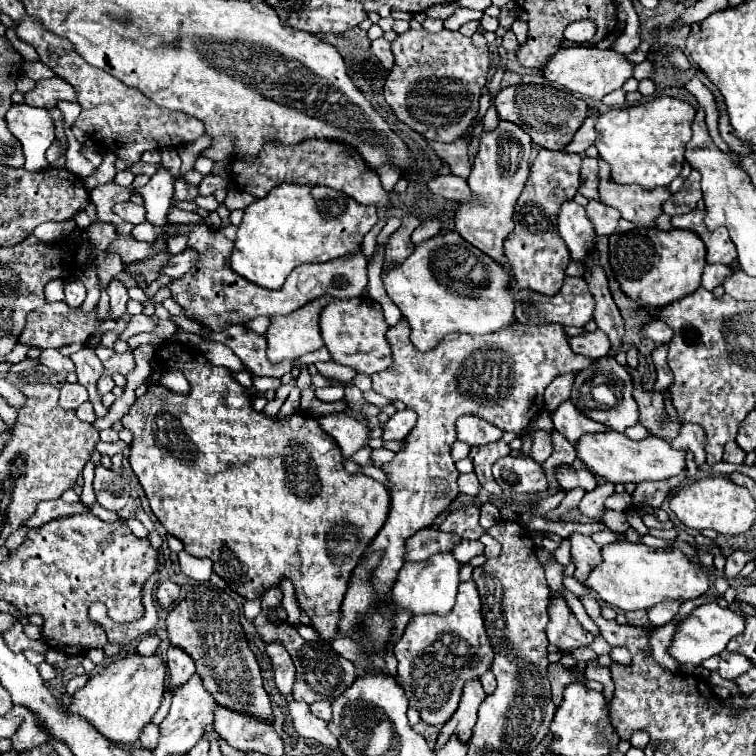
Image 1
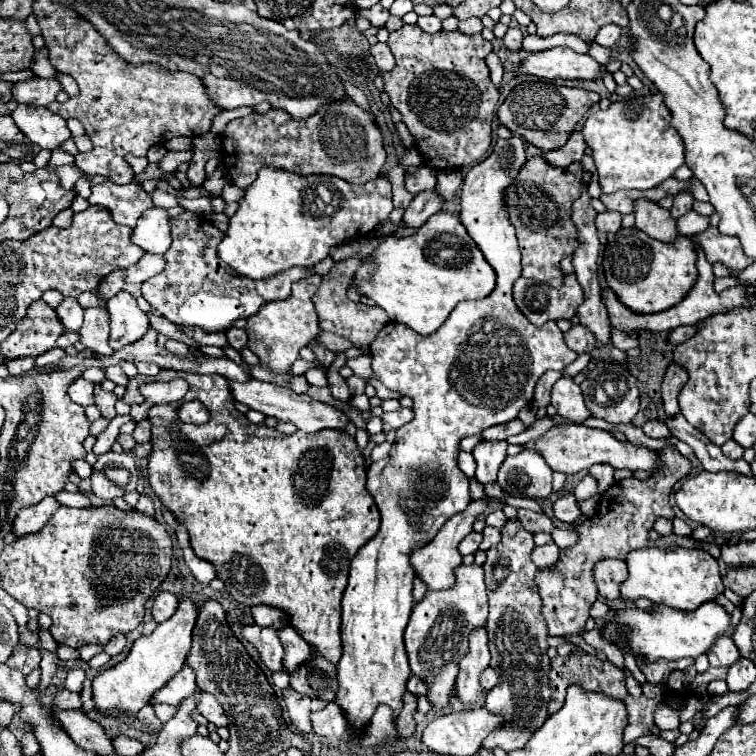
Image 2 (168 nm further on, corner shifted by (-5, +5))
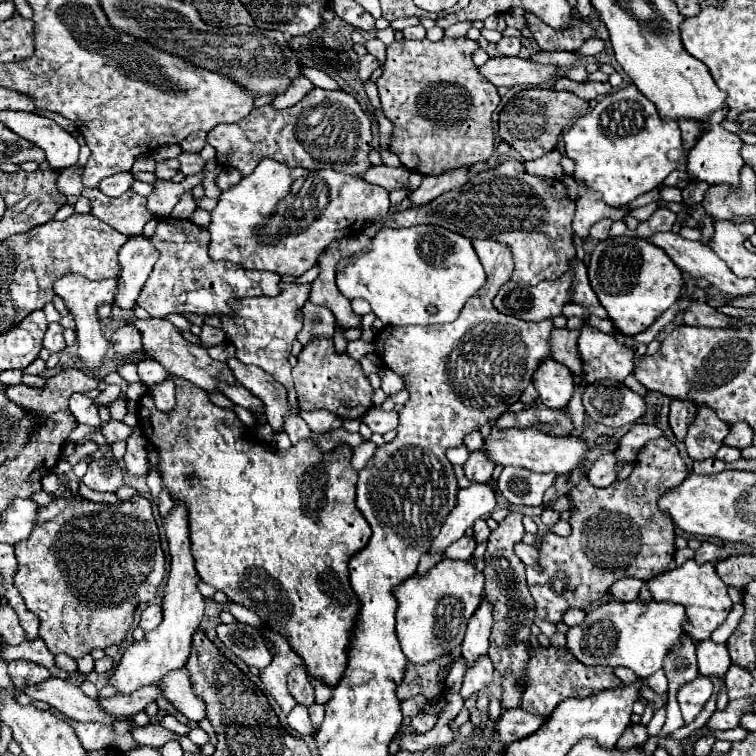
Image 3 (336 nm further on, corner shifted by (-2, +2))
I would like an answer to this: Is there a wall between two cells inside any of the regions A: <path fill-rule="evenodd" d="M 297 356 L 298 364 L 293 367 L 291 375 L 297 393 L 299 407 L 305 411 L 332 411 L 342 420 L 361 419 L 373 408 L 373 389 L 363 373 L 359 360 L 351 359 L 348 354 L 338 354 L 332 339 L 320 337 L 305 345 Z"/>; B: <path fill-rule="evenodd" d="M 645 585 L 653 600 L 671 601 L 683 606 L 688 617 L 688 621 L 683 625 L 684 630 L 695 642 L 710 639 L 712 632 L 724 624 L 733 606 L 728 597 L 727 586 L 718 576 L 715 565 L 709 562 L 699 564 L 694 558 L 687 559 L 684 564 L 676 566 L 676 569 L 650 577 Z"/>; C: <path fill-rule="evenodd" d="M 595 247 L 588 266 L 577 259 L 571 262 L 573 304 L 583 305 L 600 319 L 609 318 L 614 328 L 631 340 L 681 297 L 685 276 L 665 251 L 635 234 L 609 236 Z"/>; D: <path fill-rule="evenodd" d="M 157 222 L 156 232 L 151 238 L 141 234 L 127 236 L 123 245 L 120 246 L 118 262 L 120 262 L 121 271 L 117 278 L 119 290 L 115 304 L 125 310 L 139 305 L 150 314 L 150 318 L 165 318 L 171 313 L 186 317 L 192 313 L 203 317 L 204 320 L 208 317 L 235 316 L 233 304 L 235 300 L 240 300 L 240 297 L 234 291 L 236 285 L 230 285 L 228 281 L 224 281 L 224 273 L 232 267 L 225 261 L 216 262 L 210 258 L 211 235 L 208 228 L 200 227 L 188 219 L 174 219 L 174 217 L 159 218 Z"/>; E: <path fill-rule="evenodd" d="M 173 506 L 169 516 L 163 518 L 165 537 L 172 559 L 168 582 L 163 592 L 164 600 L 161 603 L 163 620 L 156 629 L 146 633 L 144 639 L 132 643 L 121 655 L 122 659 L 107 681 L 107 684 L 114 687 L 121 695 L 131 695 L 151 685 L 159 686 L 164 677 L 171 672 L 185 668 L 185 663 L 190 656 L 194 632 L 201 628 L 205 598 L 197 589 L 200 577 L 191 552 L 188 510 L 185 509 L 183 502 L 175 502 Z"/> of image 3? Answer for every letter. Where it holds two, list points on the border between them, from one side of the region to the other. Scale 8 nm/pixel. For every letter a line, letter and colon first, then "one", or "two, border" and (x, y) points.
A: one
B: one
C: two, border (587, 266), (586, 272), (589, 284), (609, 317)
D: two, border (151, 238), (151, 243), (159, 251), (159, 255), (137, 294), (136, 304)
E: one

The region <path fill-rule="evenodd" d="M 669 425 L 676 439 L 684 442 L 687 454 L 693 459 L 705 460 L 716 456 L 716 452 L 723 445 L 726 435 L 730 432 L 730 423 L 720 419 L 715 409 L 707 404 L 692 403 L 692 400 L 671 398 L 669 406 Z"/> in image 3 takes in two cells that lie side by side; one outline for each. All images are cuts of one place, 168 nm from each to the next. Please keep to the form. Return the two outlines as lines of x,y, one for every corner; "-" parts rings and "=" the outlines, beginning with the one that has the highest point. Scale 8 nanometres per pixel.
671,398
668,419
676,439
680,441
685,439
688,425
691,425
696,413
697,406
692,400
=
698,404
696,416
688,425
685,439
687,454
693,459
705,460
716,456
730,432
730,423
720,419
715,409

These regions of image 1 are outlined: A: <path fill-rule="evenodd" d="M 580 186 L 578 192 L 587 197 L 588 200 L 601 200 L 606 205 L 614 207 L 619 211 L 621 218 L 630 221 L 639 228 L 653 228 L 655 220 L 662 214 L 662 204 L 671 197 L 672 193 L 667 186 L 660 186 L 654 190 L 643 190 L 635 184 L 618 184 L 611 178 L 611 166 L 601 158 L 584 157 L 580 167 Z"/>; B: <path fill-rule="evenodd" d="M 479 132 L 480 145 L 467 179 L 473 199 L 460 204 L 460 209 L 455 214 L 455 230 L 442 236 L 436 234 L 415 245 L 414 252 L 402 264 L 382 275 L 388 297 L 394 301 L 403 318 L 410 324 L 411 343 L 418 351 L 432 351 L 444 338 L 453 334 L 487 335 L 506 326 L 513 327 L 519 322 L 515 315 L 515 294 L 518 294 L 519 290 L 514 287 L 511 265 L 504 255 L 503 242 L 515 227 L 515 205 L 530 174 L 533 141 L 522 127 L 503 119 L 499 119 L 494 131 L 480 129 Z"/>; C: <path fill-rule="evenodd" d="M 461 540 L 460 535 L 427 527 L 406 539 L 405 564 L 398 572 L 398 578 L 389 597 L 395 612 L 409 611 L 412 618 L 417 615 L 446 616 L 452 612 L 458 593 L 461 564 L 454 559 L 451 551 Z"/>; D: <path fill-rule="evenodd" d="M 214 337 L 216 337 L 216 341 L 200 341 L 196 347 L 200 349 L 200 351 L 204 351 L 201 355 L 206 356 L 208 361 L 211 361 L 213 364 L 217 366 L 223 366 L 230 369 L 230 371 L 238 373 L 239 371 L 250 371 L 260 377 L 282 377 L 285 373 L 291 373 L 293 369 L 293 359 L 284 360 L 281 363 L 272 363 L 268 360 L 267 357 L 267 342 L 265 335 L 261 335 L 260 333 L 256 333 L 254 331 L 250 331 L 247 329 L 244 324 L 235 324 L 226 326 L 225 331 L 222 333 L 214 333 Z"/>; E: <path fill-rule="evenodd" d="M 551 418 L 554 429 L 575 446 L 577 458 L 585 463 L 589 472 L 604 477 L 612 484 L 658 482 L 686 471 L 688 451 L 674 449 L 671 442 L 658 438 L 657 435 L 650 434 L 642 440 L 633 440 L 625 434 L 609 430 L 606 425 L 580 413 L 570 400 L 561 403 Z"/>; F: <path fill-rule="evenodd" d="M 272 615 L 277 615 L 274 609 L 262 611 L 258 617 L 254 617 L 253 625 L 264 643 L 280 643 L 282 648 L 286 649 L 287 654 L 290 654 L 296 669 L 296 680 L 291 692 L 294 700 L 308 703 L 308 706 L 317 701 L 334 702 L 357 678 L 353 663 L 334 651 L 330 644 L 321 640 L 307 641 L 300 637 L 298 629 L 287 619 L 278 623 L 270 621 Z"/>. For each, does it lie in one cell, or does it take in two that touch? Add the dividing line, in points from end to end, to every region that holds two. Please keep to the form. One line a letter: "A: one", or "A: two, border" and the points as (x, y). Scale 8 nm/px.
A: two, border (597, 159), (597, 193), (600, 199)
B: two, border (455, 229), (468, 242), (497, 260), (510, 274)
C: two, border (450, 553), (441, 552), (424, 560), (408, 561), (405, 564)
D: two, border (218, 342), (223, 342), (247, 368)
E: two, border (609, 430), (586, 433), (575, 445)
F: one

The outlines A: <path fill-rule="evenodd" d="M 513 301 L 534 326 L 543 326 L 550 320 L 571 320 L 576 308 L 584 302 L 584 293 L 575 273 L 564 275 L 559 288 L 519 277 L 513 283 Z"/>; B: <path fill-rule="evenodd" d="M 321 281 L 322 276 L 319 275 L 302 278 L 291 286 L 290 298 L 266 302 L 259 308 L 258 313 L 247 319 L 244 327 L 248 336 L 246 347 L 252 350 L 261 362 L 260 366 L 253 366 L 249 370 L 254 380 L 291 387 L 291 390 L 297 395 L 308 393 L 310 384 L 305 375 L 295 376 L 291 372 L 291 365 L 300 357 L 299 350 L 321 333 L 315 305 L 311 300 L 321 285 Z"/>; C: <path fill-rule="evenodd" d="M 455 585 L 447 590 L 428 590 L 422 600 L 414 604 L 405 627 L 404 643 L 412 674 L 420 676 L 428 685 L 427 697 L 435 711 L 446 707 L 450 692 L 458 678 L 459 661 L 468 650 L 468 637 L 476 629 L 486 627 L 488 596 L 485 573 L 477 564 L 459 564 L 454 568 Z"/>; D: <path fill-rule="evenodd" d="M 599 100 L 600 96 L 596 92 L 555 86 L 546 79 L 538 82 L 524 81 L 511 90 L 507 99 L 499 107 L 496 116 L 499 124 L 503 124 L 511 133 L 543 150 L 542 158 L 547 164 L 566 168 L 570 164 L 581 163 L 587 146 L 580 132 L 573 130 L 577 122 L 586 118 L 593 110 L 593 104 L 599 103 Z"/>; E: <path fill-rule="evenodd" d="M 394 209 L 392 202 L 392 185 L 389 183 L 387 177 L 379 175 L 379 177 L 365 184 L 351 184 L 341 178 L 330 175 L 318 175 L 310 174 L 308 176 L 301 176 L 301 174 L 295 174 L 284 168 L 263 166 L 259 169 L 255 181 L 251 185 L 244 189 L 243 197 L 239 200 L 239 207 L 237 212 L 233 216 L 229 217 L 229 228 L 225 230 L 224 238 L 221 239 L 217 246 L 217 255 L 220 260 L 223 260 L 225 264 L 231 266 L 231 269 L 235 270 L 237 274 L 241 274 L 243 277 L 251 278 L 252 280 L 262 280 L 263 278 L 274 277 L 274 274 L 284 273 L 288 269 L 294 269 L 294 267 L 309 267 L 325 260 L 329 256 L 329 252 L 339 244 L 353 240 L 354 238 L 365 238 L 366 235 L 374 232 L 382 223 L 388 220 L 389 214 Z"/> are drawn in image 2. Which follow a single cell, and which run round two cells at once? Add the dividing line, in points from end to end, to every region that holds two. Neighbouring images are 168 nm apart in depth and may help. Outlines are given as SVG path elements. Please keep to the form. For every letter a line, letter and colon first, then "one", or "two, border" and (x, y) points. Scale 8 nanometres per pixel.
A: one
B: one
C: one
D: two, border (574, 131), (562, 145), (544, 152)
E: one

